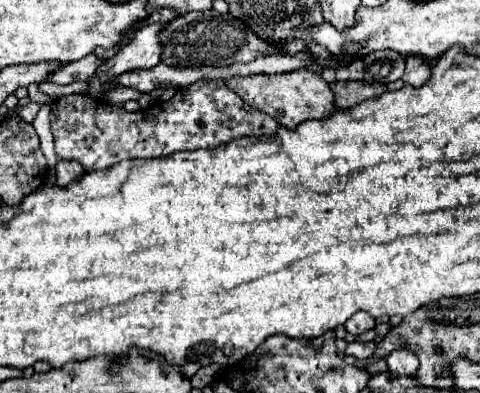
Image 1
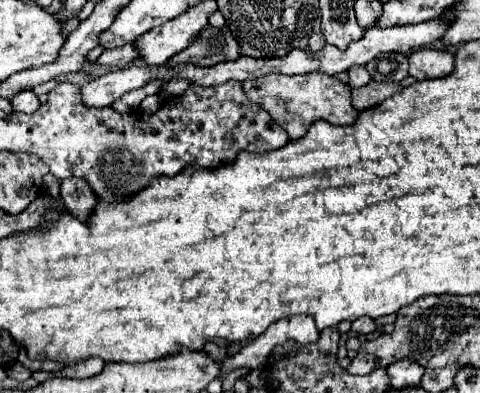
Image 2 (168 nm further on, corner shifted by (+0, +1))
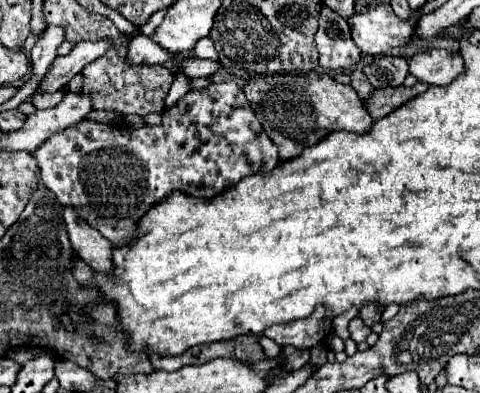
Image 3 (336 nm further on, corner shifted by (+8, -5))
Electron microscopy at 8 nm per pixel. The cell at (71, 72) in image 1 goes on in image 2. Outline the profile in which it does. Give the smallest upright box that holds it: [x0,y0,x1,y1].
[98,44,136,68]

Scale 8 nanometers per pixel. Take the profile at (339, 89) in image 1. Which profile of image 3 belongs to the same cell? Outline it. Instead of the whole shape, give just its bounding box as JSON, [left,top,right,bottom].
[364,82,428,120]

